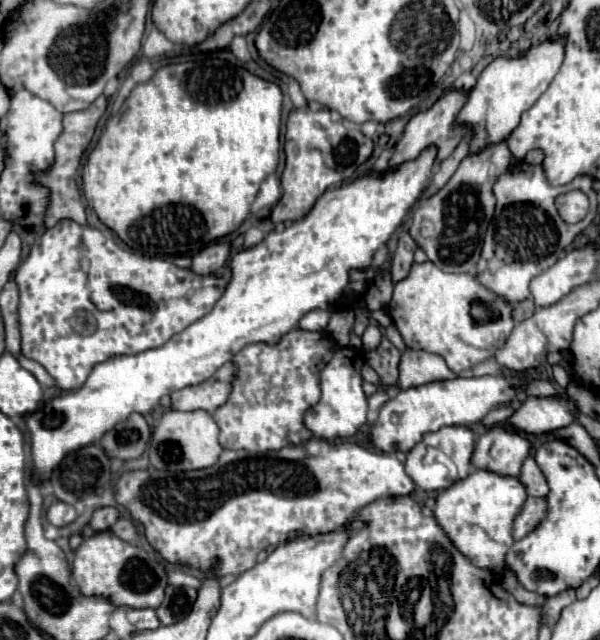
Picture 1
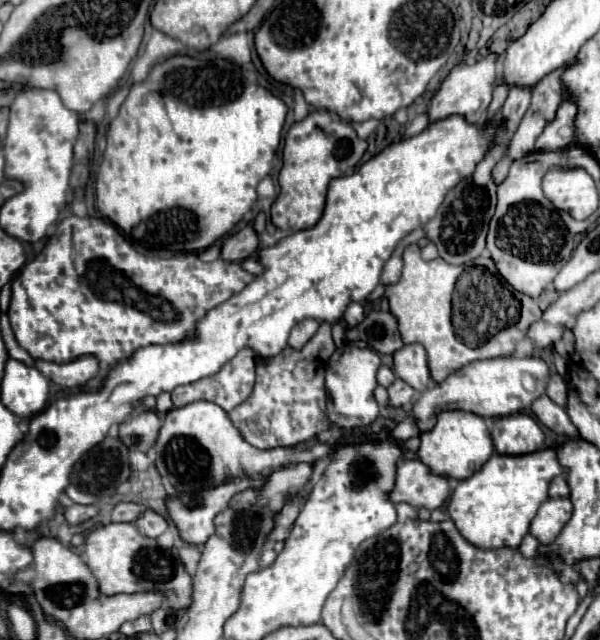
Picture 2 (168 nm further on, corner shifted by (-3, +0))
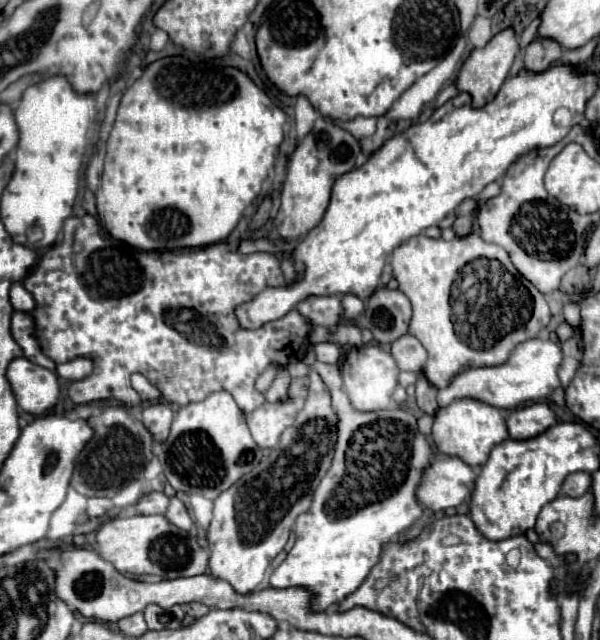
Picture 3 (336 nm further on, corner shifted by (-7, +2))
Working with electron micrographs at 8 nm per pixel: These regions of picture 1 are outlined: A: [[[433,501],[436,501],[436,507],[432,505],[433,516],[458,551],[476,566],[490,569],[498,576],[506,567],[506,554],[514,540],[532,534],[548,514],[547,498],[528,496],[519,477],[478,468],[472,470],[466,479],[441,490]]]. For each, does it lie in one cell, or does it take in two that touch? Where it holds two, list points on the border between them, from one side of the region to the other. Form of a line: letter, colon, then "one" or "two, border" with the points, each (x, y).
A: two, border (529, 496), (512, 524), (512, 537), (514, 539)

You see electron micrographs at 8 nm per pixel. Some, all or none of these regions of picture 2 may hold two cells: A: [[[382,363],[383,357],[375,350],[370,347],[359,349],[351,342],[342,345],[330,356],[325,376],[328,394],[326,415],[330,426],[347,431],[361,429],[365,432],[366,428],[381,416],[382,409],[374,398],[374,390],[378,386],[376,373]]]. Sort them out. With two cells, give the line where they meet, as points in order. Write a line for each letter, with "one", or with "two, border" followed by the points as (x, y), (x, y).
A: one

